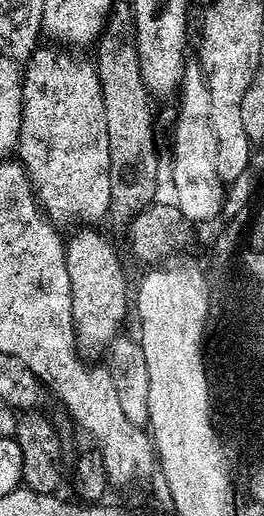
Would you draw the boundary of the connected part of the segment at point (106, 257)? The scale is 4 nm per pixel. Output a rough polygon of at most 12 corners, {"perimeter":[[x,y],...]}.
{"perimeter":[[102,235],[68,243],[79,348],[109,348],[126,319],[126,271]]}

